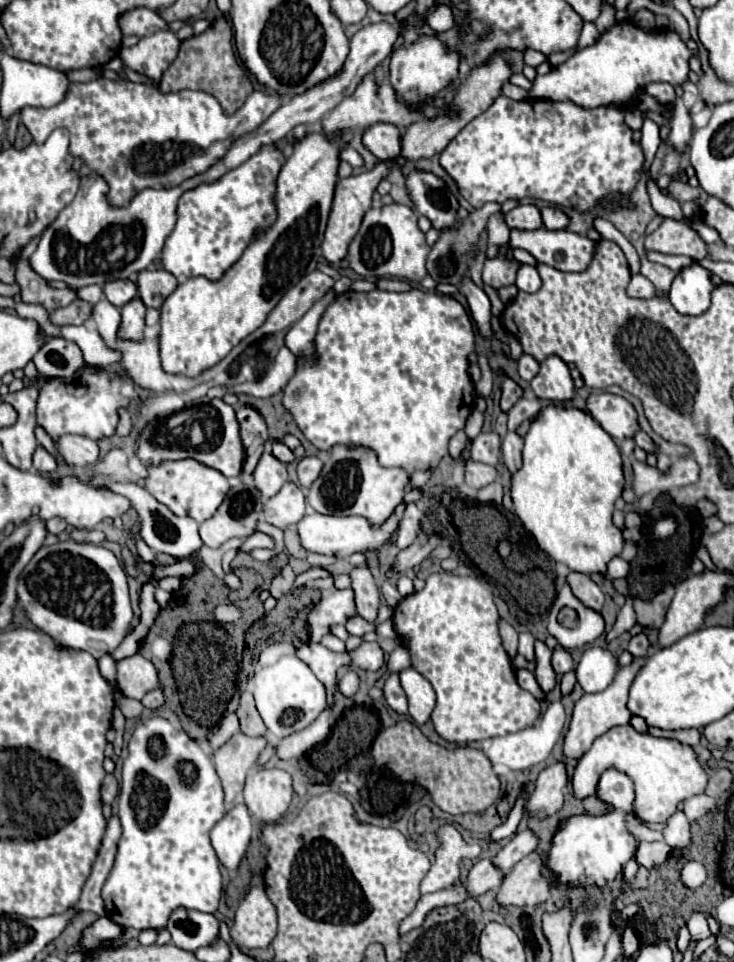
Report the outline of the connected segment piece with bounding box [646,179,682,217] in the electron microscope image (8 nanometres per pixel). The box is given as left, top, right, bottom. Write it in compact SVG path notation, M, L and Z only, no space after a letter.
M648 179L648 181L646 181L646 187L648 187L650 201L652 201L652 209L654 209L660 217L682 217L680 203L678 203L676 199L672 199L670 195L660 193L658 185L654 183L654 179Z

